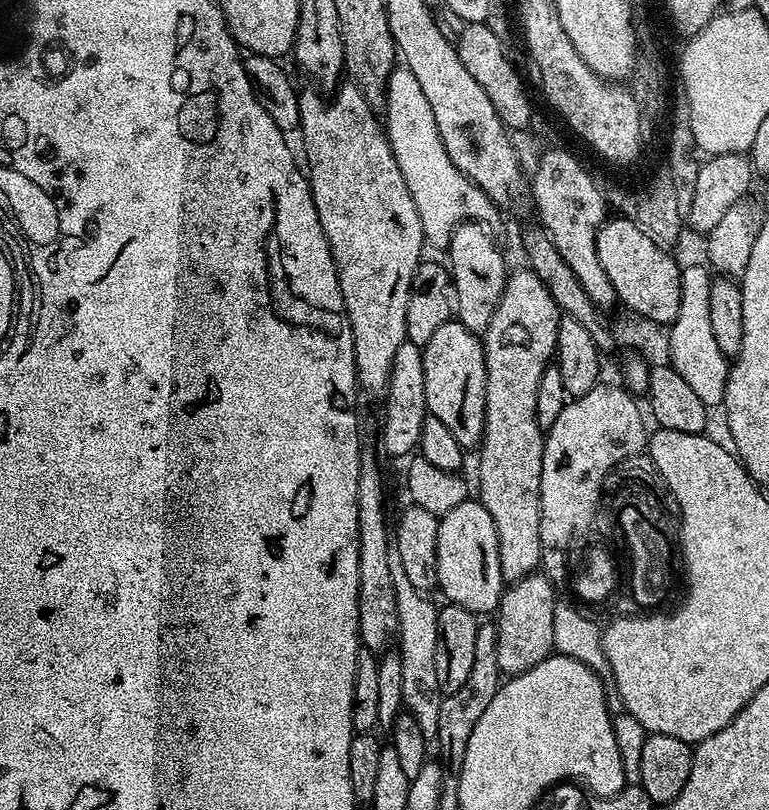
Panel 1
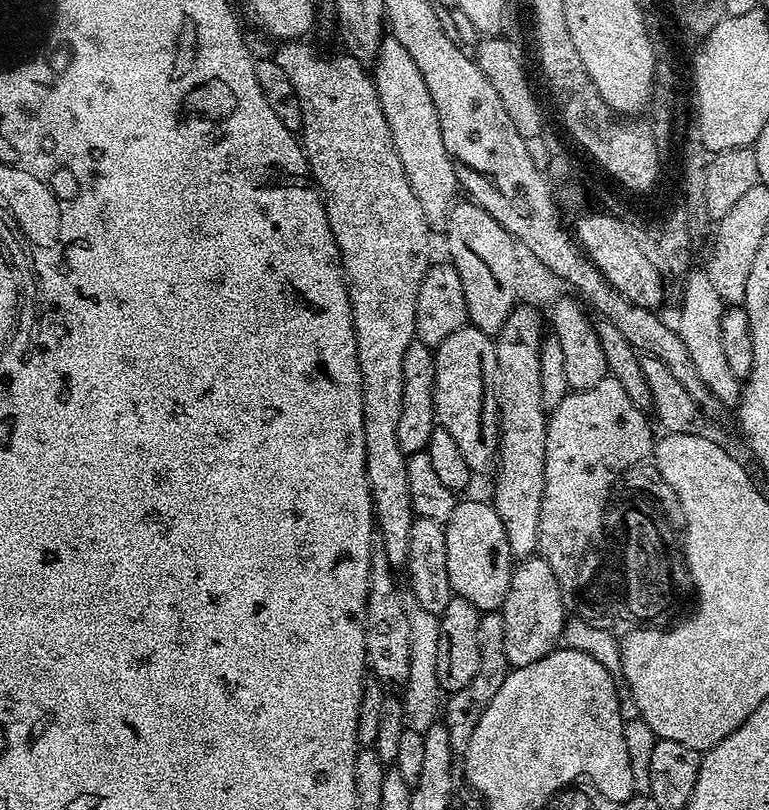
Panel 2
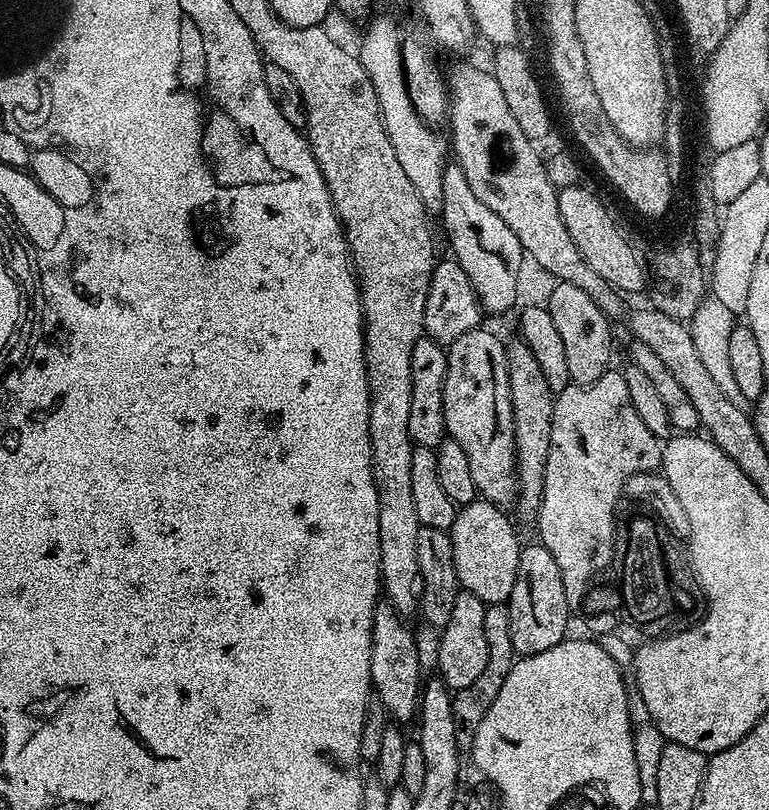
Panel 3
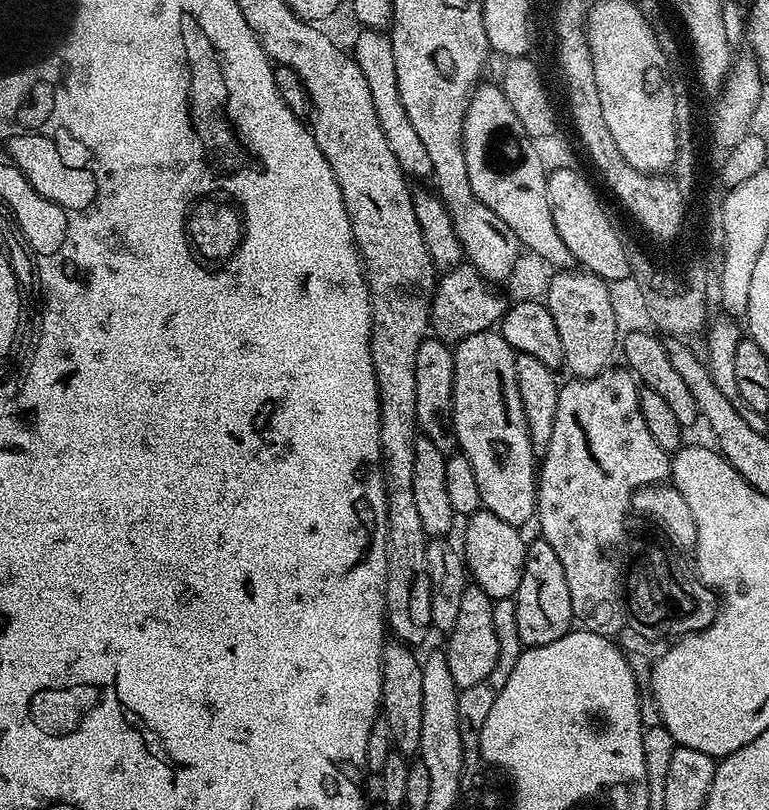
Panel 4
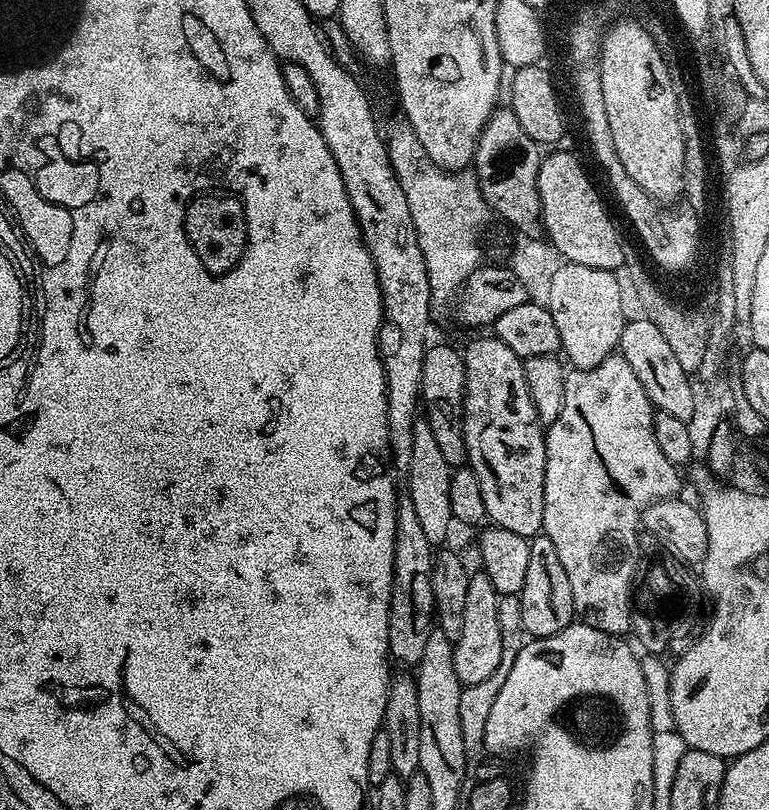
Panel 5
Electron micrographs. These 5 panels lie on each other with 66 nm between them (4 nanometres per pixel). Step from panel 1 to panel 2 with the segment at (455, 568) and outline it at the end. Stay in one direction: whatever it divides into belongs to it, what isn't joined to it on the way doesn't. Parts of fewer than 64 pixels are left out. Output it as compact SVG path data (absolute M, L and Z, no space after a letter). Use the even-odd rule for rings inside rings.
M487 499L464 500L443 525L446 538L446 574L450 574L453 593L470 602L481 612L501 611L510 586L514 557L506 538L506 526Z

